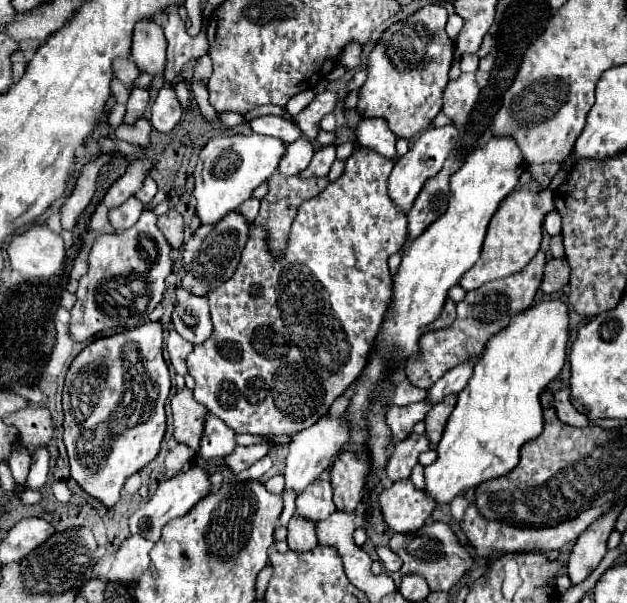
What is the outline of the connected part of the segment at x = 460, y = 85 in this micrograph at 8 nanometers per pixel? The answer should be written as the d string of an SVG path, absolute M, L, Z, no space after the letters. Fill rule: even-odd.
M461 73L459 79L449 81L447 91L443 93L443 113L453 121L459 131L465 131L469 113L473 111L479 97L479 83L475 81L475 73Z

